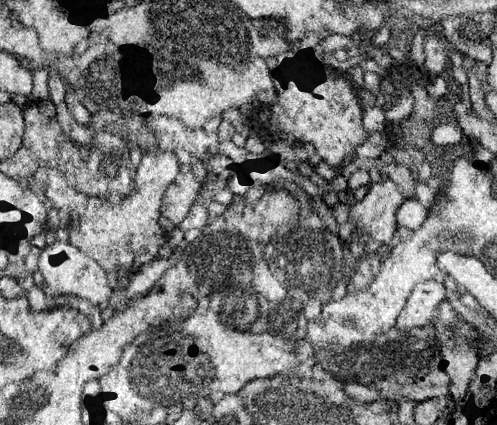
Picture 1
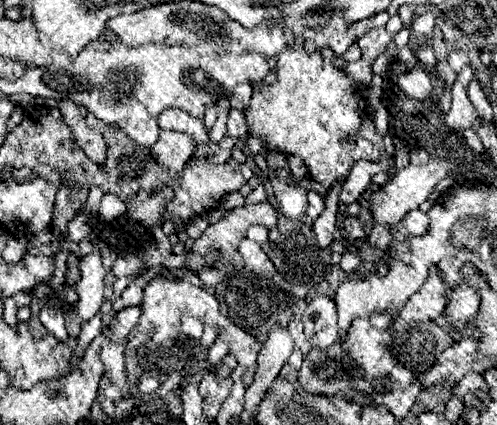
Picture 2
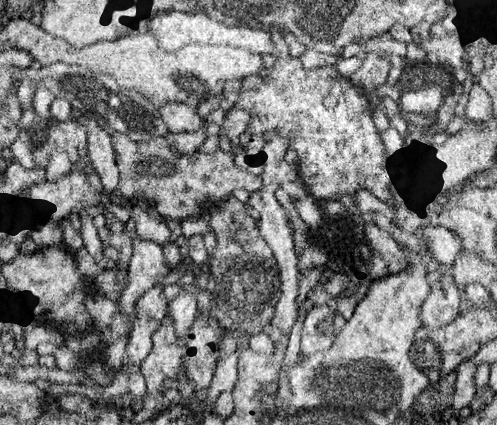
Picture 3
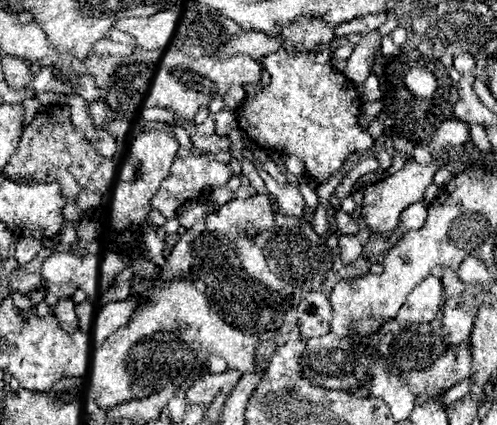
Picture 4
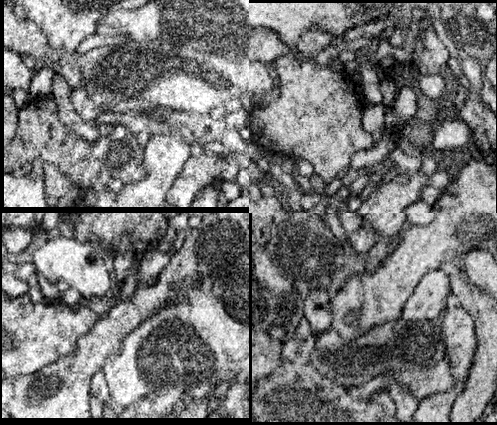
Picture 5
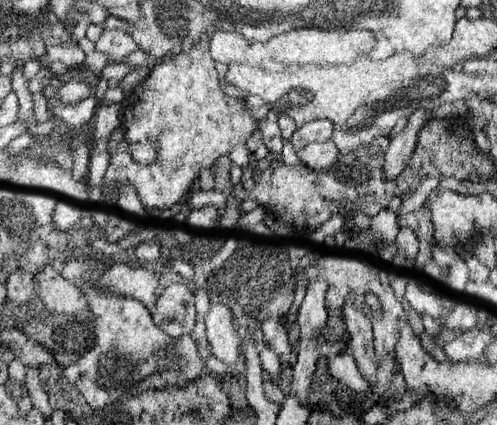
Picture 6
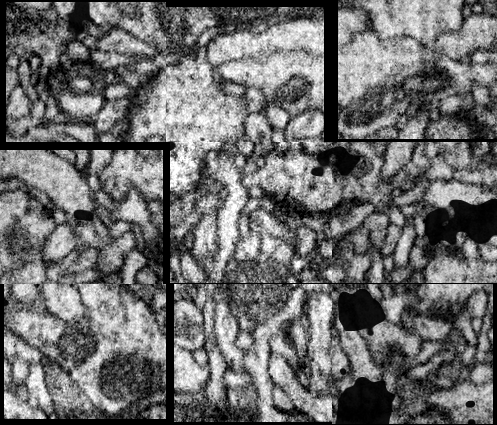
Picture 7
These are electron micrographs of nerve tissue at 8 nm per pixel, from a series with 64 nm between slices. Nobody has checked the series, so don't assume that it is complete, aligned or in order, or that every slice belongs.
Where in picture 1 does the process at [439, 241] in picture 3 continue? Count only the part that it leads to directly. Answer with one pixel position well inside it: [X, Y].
[412, 214]

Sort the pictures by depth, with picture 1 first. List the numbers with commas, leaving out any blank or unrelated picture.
1, 5, 4, 2, 6, 7, 3

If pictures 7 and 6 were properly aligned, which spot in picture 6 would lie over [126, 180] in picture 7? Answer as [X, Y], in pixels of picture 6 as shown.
[124, 190]

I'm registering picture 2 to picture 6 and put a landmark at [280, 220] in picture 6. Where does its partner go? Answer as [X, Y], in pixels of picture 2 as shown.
[218, 209]

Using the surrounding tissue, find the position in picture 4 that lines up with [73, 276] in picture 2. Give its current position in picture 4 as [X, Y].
[86, 278]

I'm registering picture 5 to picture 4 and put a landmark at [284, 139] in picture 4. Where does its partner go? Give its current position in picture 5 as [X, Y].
[292, 143]

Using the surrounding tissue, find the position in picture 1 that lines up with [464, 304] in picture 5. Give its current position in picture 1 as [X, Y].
[459, 313]

